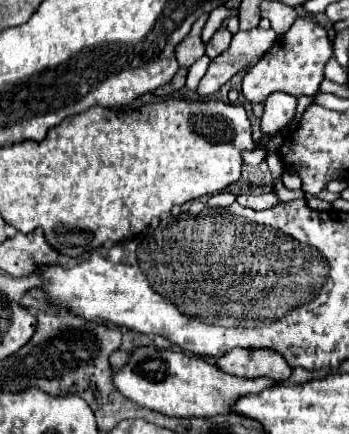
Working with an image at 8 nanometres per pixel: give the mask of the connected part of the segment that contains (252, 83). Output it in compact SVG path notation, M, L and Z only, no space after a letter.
M300 16L292 28L280 36L274 46L246 72L242 94L248 102L264 102L274 92L286 92L296 98L316 96L324 80L326 62L332 58L332 46L326 28L310 16Z

